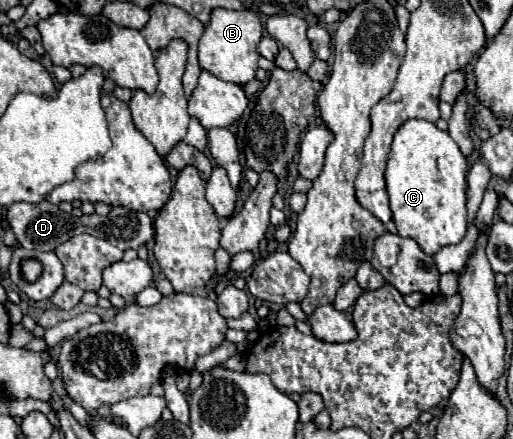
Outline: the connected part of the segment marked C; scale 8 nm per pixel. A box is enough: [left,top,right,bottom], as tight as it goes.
[386,120,466,256]

